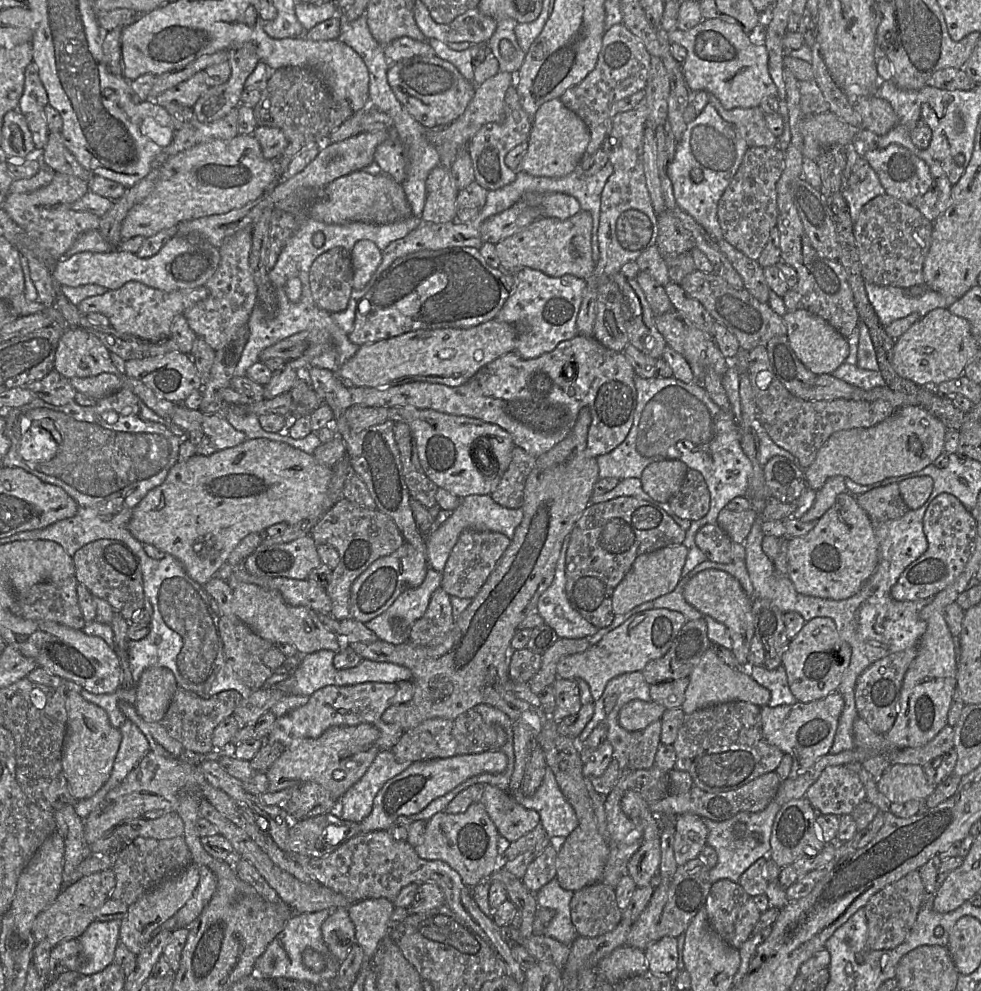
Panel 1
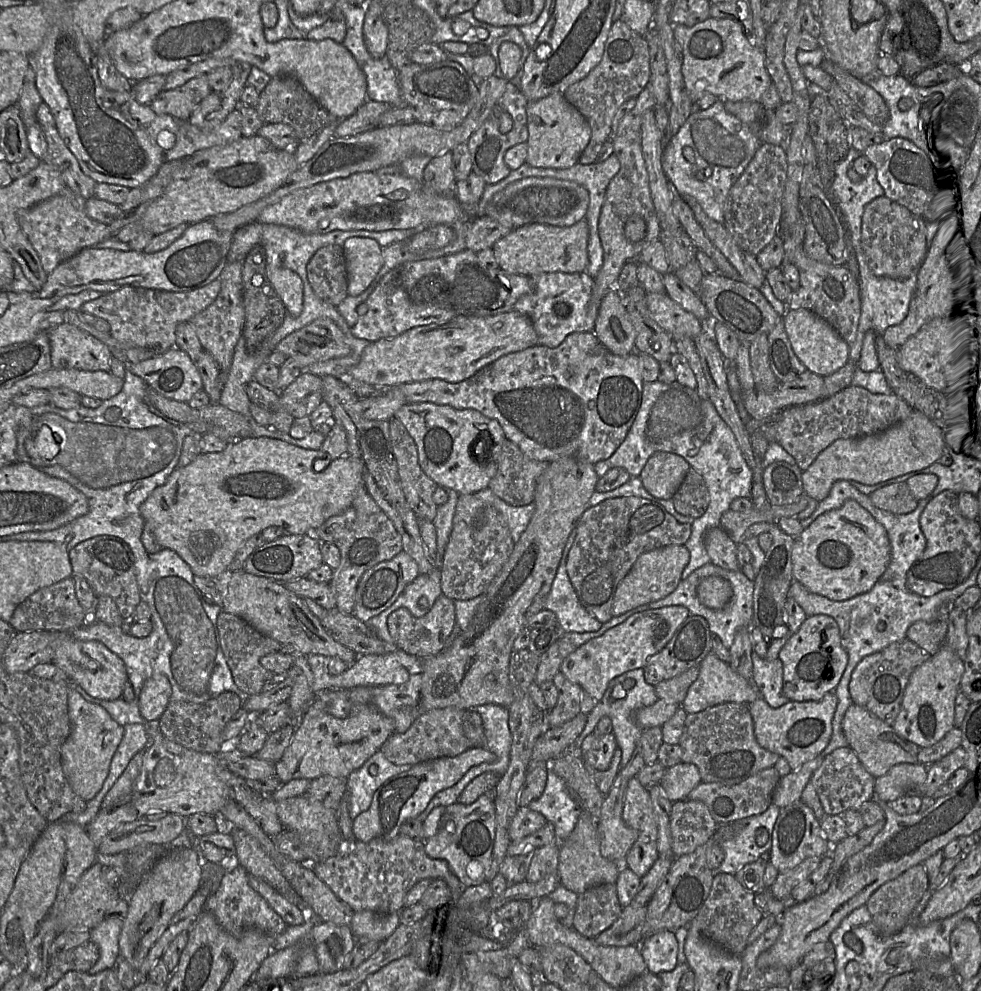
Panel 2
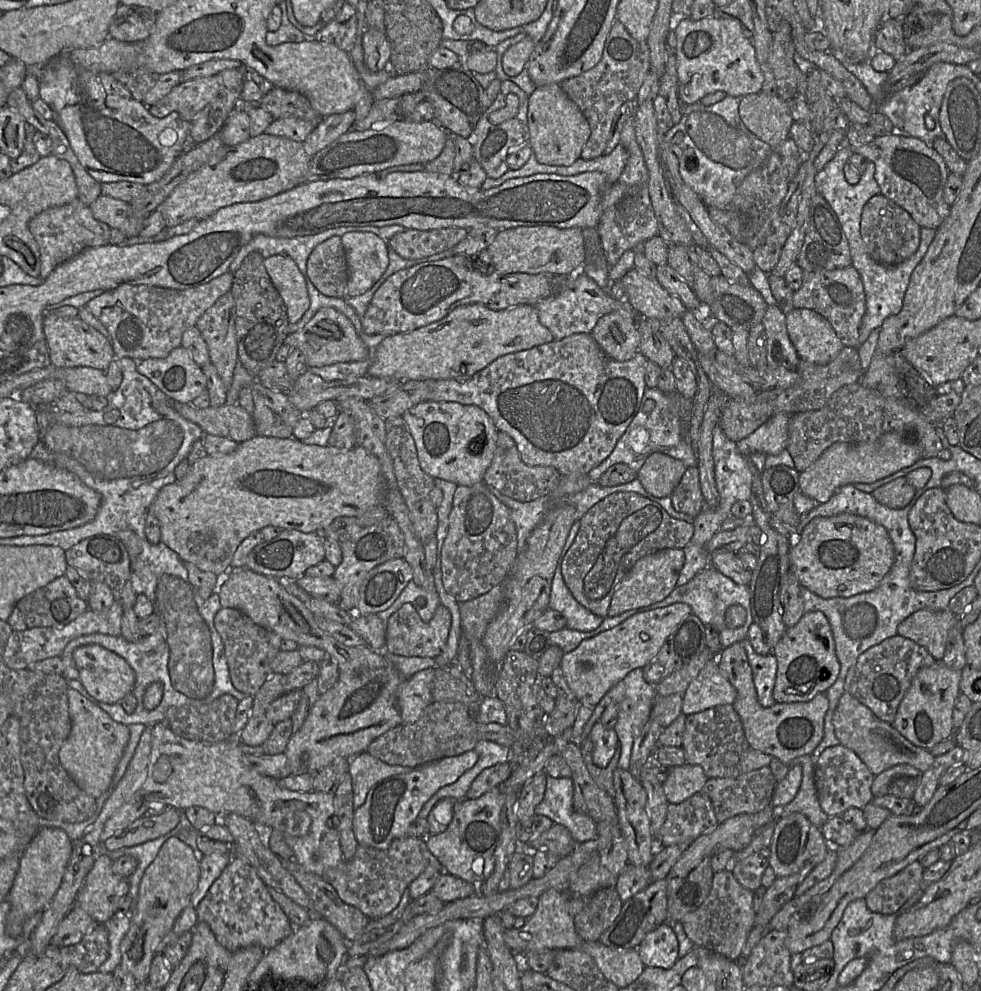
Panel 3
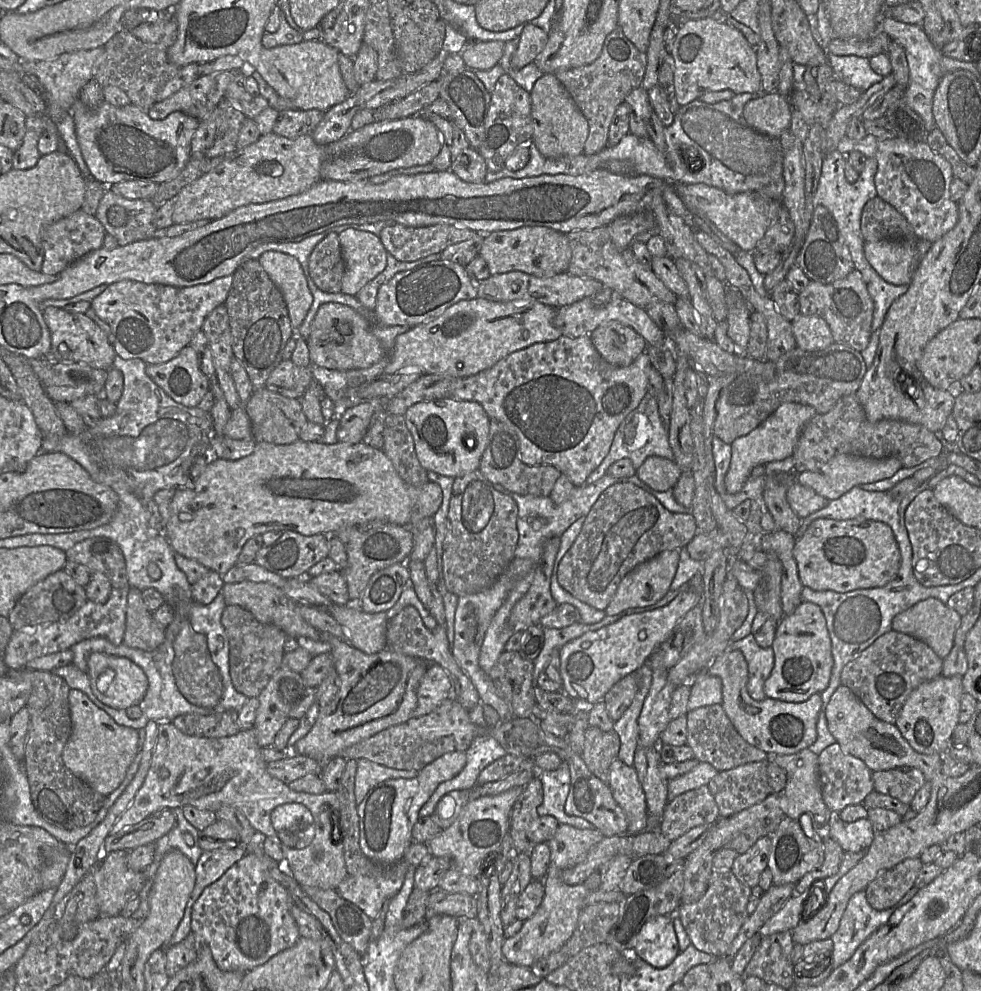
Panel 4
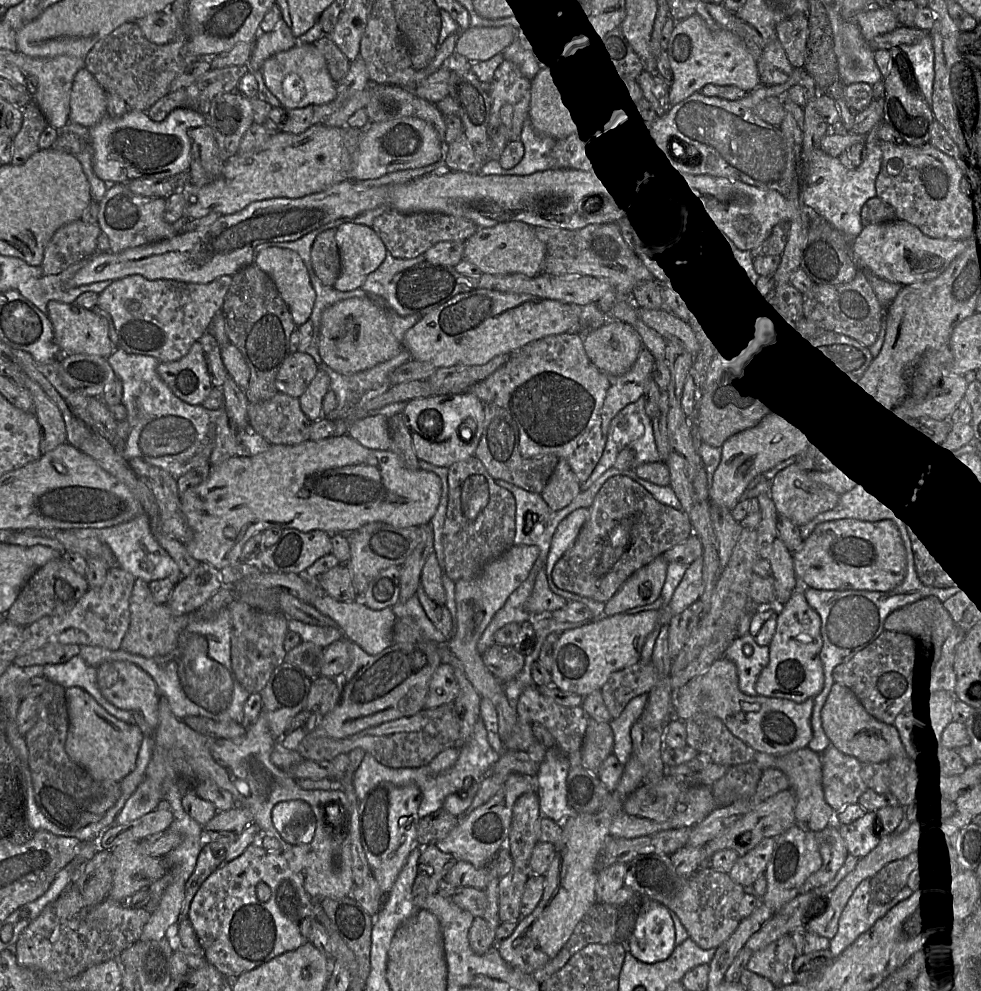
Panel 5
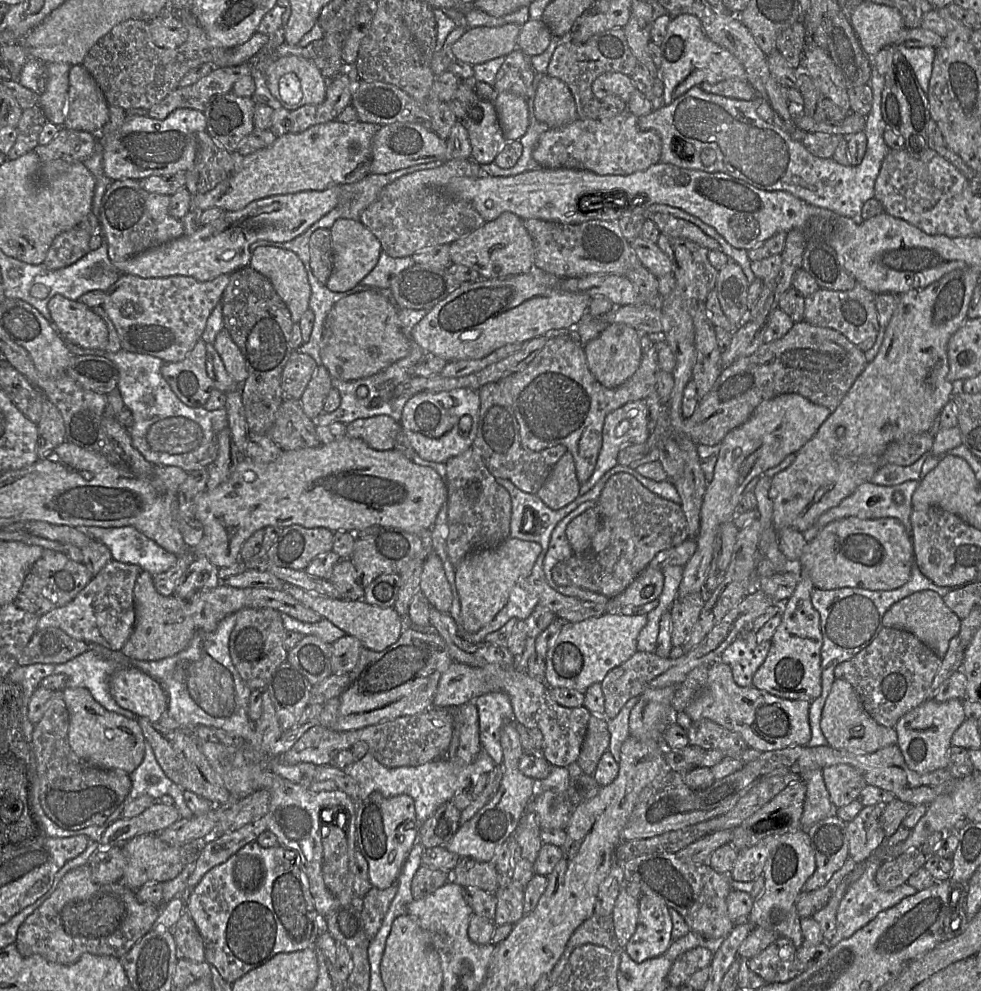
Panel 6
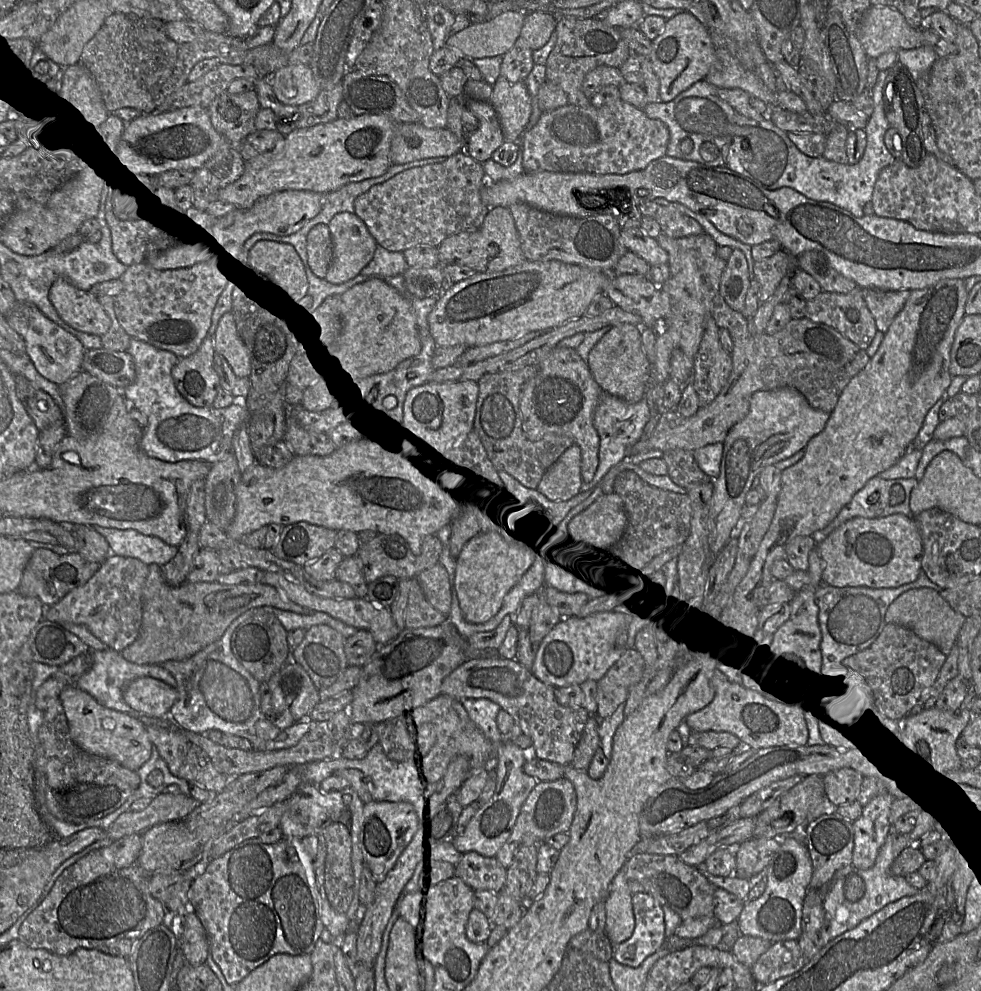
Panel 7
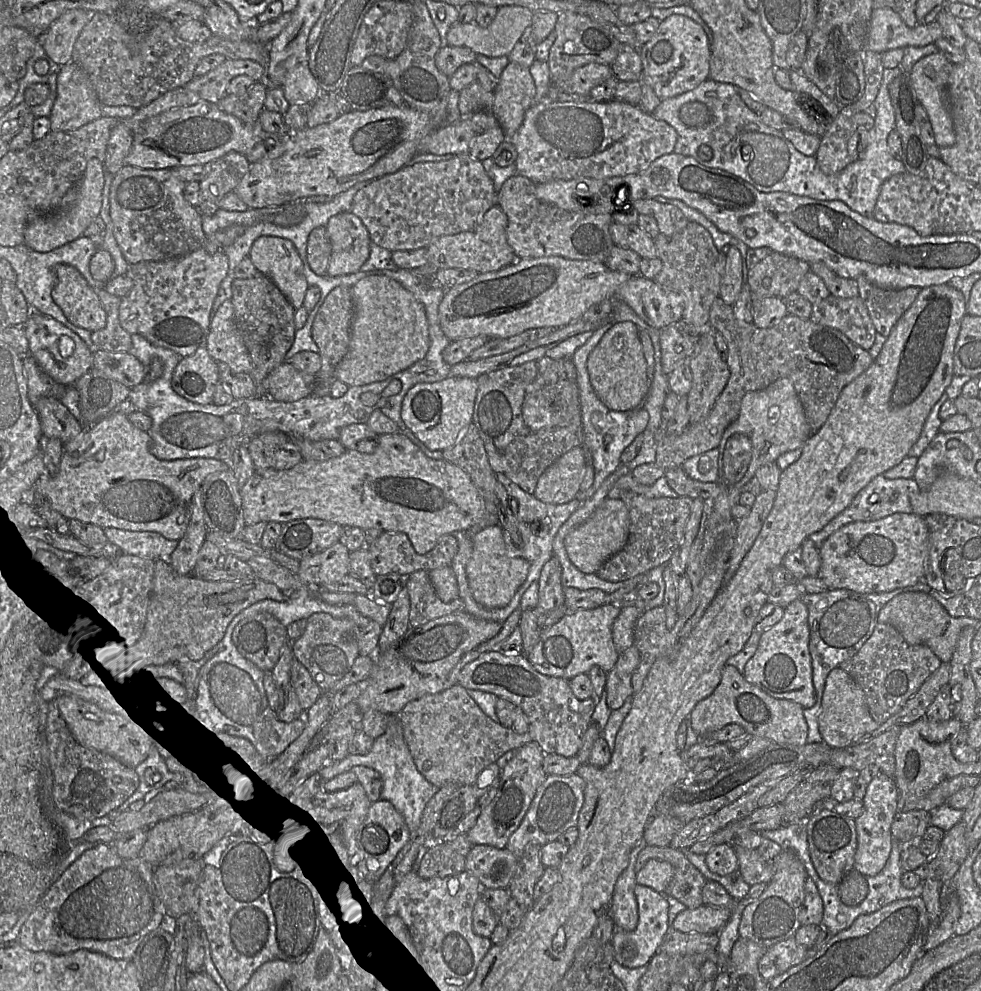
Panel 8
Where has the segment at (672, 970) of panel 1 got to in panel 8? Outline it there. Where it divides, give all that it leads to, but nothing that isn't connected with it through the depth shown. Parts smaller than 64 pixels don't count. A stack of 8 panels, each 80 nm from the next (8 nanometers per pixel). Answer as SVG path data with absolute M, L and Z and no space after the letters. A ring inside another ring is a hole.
M639 884L635 885L633 892L638 910L637 926L632 931L624 931L615 928L614 925L614 932L611 940L614 951L614 961L626 968L647 966L651 958L658 952L662 940L669 930L669 903L666 900L666 896ZM626 940L632 942L636 947L636 957L630 961L622 955L623 942Z

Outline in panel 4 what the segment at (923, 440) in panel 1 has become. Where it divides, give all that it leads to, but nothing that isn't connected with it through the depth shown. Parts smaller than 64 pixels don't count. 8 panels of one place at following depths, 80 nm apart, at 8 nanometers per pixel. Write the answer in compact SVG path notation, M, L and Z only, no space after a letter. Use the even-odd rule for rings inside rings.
M837 454L818 470L798 473L797 481L831 501L841 497L853 487L890 478L901 468L902 463L897 457L874 459L850 454Z

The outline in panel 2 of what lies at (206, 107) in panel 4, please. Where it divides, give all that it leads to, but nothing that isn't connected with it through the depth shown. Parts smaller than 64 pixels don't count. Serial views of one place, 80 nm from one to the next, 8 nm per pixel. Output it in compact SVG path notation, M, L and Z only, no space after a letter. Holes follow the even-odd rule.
M202 74L180 87L160 92L150 107L159 115L168 114L178 121L188 121L195 107L211 91L207 74Z

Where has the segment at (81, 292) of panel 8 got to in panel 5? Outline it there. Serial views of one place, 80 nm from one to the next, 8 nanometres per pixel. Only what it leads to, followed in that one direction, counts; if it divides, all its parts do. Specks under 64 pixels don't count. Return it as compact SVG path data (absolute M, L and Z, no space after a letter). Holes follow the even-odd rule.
M54 300L48 303L47 310L47 316L53 326L54 341L63 355L85 354L107 359L115 351L108 336L106 319L100 318L91 309Z

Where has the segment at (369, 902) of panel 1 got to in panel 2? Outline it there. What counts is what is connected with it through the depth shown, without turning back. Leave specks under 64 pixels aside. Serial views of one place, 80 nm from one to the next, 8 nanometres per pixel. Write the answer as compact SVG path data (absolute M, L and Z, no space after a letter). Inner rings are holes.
M369 910L354 912L350 929L355 937L382 942L399 925L399 913L378 914Z

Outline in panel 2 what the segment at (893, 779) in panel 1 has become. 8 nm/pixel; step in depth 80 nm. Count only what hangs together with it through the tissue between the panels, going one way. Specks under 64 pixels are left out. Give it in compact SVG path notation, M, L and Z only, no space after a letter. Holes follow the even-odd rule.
M915 763L897 764L886 774L875 778L874 798L879 802L894 801L911 792L920 794L920 787L927 778L927 766Z

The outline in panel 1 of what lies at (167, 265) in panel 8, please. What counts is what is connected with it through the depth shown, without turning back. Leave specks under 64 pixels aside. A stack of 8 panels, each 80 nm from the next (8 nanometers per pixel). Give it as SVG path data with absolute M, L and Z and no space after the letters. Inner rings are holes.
M129 281L118 289L107 290L102 295L84 299L77 308L84 315L89 313L105 315L110 321L110 326L120 333L160 342L171 336L170 327L174 317L204 300L208 293L205 286L166 292L137 281Z

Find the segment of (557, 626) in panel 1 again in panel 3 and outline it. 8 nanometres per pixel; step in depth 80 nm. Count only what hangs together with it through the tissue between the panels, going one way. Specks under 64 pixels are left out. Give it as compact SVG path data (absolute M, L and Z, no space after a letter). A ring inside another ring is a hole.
M575 521L559 556L551 585L549 609L560 612L566 618L567 628L588 632L598 628L603 618L593 614L573 597L564 582L561 570L562 560L574 542L579 528L580 522Z

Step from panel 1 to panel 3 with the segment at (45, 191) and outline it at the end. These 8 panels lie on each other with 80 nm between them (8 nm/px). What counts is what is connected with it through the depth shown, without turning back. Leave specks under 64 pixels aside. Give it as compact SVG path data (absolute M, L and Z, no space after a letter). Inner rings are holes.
M79 198L68 204L42 211L30 220L28 227L39 248L40 277L43 279L46 279L58 265L73 258L83 250L106 246L109 244L111 234L111 228L95 219L90 208L83 204Z

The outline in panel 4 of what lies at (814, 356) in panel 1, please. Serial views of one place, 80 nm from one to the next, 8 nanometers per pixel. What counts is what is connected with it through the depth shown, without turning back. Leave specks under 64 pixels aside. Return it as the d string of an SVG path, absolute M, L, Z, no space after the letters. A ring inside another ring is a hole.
M800 313L791 324L796 345L802 350L821 350L835 342L828 323L820 316Z

